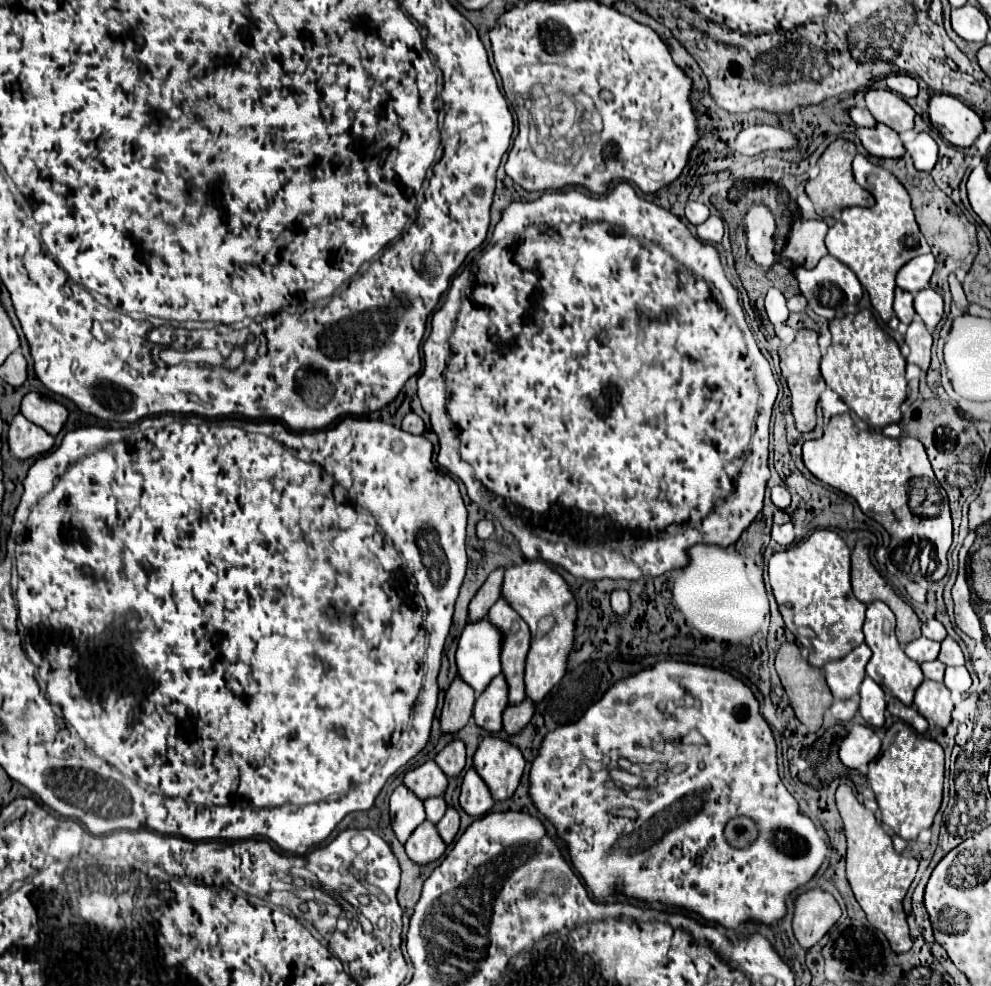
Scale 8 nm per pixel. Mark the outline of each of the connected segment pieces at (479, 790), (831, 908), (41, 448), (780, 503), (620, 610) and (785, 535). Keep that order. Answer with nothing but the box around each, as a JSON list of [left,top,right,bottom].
[[459,768,493,816],[793,890,841,950],[9,414,55,460],[771,486,791,510],[611,590,629,614],[771,522,795,548]]

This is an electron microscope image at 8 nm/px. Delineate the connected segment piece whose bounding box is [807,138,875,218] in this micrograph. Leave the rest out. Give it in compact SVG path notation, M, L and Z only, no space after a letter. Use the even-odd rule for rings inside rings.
M839 138L835 142L829 144L829 148L823 152L823 156L819 158L819 176L811 182L807 182L807 196L811 198L813 206L815 206L815 212L821 216L821 218L827 218L827 216L837 216L839 212L843 212L845 208L851 208L851 206L873 206L875 200L873 196L863 190L855 178L853 178L853 172L851 172L851 162L857 154L857 148L851 140L845 140L845 138Z

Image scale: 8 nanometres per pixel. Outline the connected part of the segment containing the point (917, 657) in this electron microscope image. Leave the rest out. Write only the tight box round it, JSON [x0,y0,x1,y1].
[905,636,939,664]

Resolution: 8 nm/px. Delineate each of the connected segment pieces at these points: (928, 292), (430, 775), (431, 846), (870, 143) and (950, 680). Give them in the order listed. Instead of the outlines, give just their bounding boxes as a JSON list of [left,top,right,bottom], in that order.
[[915,288,943,330],[403,760,447,800],[405,820,445,864],[857,124,905,158],[945,666,971,692]]

